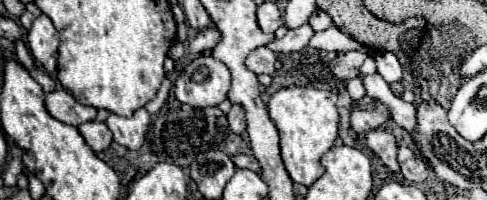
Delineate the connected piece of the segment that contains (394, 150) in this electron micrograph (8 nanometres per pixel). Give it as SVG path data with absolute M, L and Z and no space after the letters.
M376 128L376 130L370 130L368 136L368 148L382 158L382 162L392 170L392 172L400 172L400 166L398 166L398 144L396 144L396 138L392 132L384 130L384 128Z

